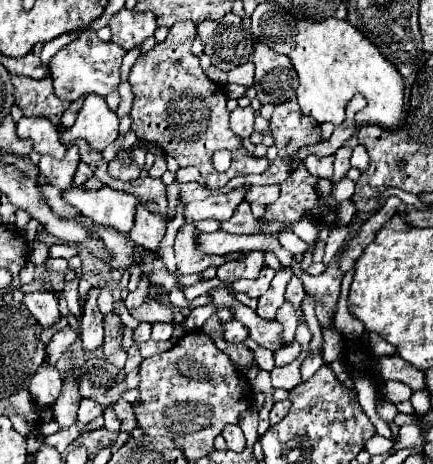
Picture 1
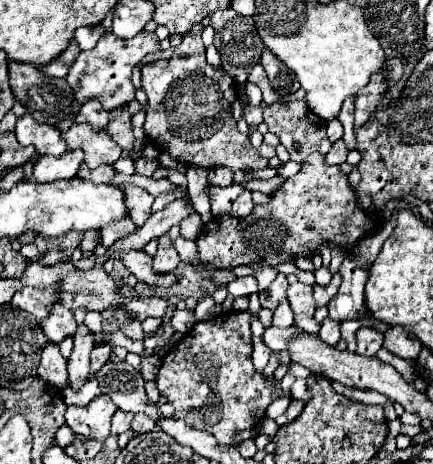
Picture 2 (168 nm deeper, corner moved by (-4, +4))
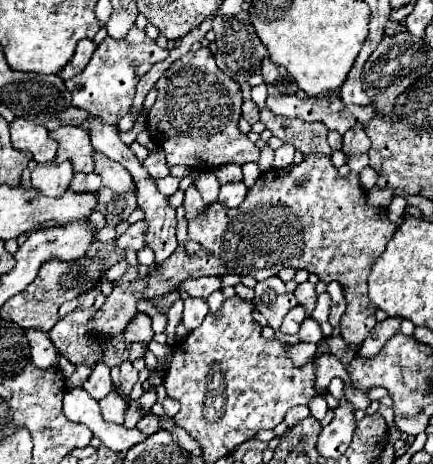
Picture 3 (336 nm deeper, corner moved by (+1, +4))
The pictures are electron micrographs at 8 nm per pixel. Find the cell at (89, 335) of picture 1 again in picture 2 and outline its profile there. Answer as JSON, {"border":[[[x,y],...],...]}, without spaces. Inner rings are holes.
{"border":[[[103,344],[103,346],[95,346],[91,352],[91,374],[95,376],[99,372],[99,368],[103,368],[103,364],[109,362],[111,356],[111,346]]]}

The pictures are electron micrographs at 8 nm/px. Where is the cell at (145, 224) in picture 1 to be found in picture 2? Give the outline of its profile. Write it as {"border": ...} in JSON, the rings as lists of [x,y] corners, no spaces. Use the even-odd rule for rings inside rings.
{"border":[[[125,184],[121,186],[123,194],[125,194],[125,200],[127,200],[127,210],[129,210],[129,216],[133,218],[133,222],[137,226],[141,226],[149,216],[151,216],[151,204],[153,204],[153,196],[135,186],[135,184]]]}

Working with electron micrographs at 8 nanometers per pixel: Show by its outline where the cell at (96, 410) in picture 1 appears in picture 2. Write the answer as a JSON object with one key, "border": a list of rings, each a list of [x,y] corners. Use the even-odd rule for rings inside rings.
{"border":[[[99,396],[91,404],[77,408],[69,406],[65,412],[67,426],[85,438],[93,438],[99,442],[105,442],[109,438],[111,430],[111,416],[117,412],[117,406],[111,402],[109,396]]]}

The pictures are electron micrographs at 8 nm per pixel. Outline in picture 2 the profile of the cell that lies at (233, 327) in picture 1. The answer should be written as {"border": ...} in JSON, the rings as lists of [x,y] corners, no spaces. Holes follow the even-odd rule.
{"border":[[[291,326],[291,328],[267,328],[265,334],[263,334],[263,340],[265,344],[275,350],[275,352],[283,352],[287,348],[287,340],[293,340],[297,336],[297,332],[301,332],[297,326]]]}

